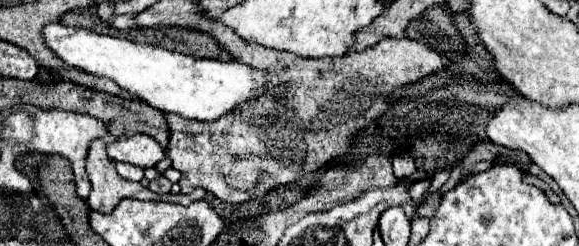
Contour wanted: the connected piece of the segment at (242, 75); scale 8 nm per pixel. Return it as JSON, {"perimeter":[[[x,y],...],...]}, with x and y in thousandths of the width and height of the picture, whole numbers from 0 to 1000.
{"perimeter":[[[105,93],[78,102],[71,142],[78,183],[112,264],[154,305],[185,313],[257,435],[282,459],[306,459],[333,492],[375,492],[416,427],[440,411],[451,386],[447,362],[461,346],[461,297],[454,280],[409,248],[385,256],[368,240],[337,240],[282,191],[226,175],[223,159],[168,142],[161,126],[112,110]]]}

